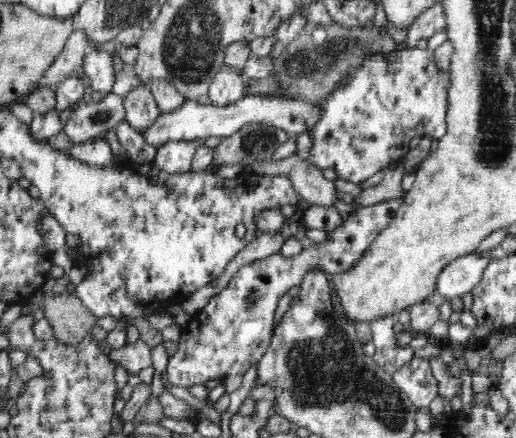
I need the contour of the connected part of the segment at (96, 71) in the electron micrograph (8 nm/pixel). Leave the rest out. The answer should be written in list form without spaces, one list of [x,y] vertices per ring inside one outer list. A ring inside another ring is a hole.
[[[89,50],[83,58],[84,75],[90,80],[92,90],[108,92],[115,84],[115,59],[104,50]]]

